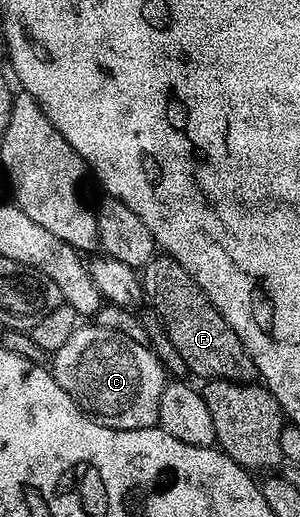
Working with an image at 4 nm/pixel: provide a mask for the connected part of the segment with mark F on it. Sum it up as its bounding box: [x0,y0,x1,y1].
[142,256,257,382]

